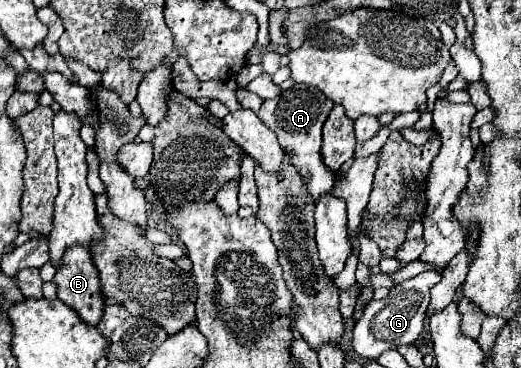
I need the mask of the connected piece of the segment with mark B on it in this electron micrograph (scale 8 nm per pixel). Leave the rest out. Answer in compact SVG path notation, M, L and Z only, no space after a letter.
M73 246L69 250L65 250L65 256L61 258L61 264L53 276L53 282L57 284L57 298L61 302L65 302L67 306L71 306L83 322L97 326L101 320L101 314L105 310L105 296L101 294L101 286L99 286L99 270L93 266L91 262L91 254L89 248L85 246Z

